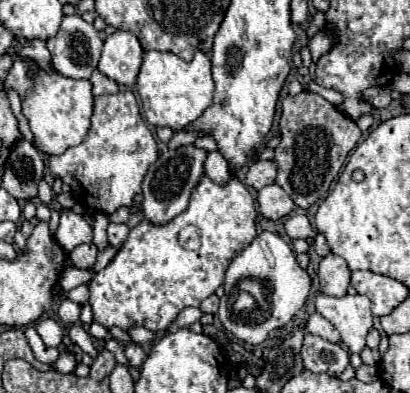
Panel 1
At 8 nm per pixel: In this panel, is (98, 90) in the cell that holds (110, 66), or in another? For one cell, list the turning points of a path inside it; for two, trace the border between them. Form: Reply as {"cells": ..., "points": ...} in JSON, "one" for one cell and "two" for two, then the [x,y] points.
{"cells":"two","points":[[97,69],[99,69],[103,74],[105,74],[107,78],[111,78],[111,80],[117,82],[117,84],[121,88]]}

